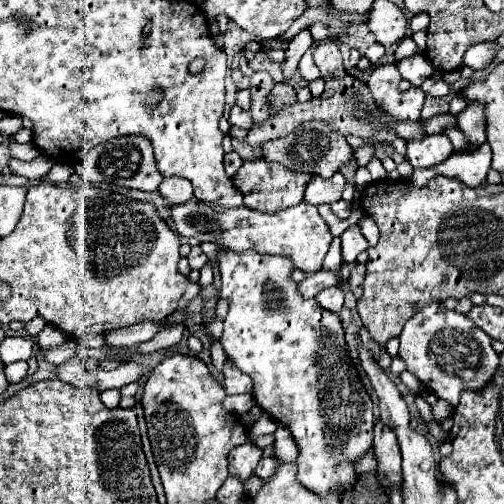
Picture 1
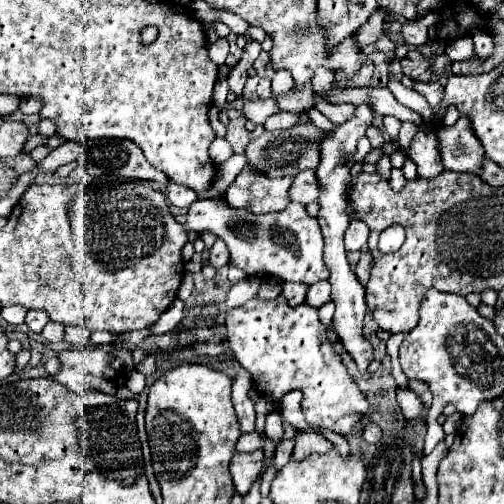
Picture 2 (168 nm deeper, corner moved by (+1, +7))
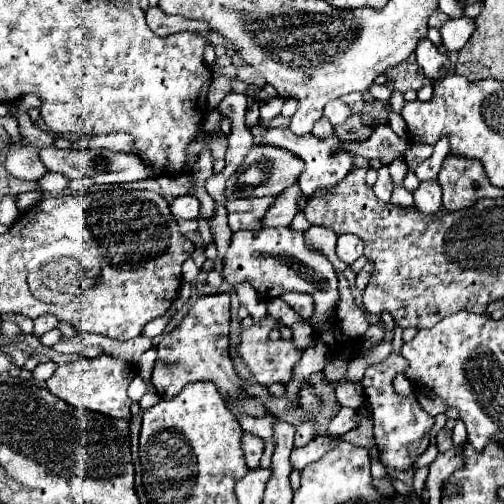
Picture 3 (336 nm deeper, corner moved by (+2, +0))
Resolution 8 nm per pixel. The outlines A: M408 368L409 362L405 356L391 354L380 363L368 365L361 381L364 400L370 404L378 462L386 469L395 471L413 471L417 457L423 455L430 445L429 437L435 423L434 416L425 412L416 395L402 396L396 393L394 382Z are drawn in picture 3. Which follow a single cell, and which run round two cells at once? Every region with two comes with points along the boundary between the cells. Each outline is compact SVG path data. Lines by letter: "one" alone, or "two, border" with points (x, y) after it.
A: one

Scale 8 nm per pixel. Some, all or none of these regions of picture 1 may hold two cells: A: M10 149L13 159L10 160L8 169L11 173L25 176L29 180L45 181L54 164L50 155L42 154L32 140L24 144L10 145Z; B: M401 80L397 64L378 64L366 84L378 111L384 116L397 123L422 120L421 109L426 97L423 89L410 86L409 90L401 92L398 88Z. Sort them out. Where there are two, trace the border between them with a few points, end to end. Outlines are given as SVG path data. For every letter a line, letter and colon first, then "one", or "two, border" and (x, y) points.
A: two, border (41, 154), (28, 161), (13, 158)
B: one

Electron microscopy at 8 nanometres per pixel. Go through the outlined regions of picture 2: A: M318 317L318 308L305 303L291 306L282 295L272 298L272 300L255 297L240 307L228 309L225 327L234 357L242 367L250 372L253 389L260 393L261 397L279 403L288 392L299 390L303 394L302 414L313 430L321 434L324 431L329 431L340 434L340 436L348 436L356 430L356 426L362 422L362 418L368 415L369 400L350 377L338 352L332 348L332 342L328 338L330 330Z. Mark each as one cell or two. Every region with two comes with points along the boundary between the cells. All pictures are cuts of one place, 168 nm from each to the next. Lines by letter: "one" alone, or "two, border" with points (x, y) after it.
A: one

